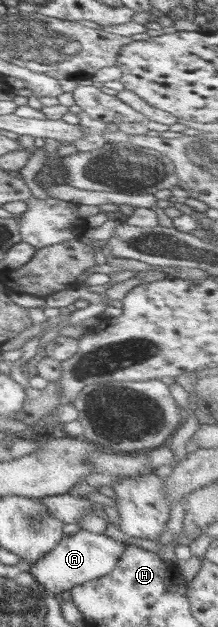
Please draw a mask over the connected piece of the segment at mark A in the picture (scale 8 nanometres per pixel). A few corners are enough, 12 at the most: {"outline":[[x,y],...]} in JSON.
{"outline":[[64,534],[25,569],[60,594],[108,574],[124,546],[103,534]]}

